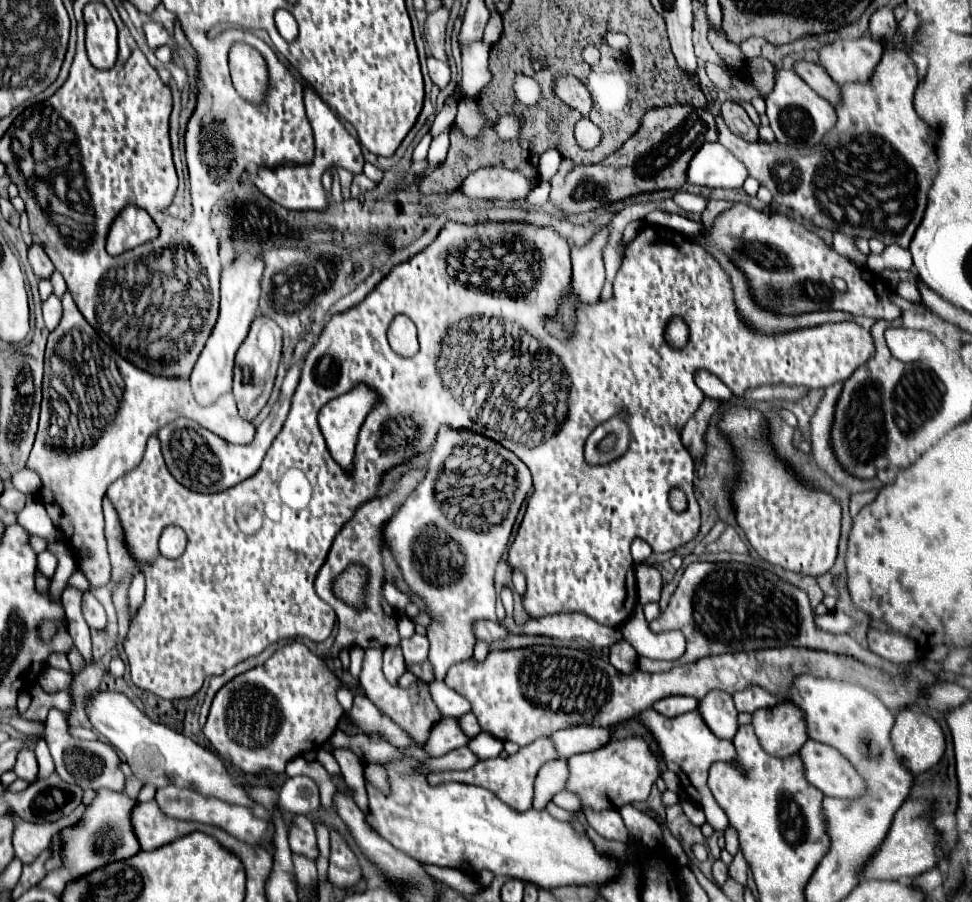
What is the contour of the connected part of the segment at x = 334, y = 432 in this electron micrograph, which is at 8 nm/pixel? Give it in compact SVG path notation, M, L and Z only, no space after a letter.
M357 385L351 393L345 393L333 401L329 401L323 409L319 411L319 427L321 433L327 441L327 449L329 453L335 457L335 461L347 471L353 471L353 457L355 457L355 445L357 445L357 435L359 435L359 427L363 425L367 413L371 411L371 407L377 403L377 395L365 387L365 385Z

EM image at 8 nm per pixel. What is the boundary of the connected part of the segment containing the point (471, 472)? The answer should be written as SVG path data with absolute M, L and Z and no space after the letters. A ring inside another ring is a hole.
M443 427L429 455L425 479L383 527L385 545L391 547L397 563L401 565L407 585L427 603L433 615L433 625L429 627L427 637L431 641L429 661L435 669L437 681L445 679L445 673L451 665L455 665L455 661L471 659L475 647L473 625L481 619L495 619L495 567L507 549L515 517L527 493L531 491L531 485L531 473L527 465L519 461L517 455L503 449L499 443L493 443L471 431L451 431ZM457 549L461 549L465 555L465 567L461 565L461 569L457 569Z

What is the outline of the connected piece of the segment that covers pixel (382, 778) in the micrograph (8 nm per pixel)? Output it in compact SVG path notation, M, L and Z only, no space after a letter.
M369 763L367 765L367 769L365 769L365 777L367 777L367 781L371 783L371 785L375 785L377 789L389 789L389 783L387 783L387 773L385 773L385 769L381 769L381 765L375 765L375 763Z

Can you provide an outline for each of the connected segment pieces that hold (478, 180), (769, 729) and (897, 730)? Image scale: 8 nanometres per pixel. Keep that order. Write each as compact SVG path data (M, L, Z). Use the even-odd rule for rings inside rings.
M485 167L471 173L461 187L471 199L515 201L529 195L535 185L519 171L505 167Z
M777 705L775 709L759 709L751 721L765 753L773 757L789 757L807 741L805 719L793 705Z
M899 711L891 731L891 741L901 763L913 775L931 769L945 751L943 729L923 711Z

